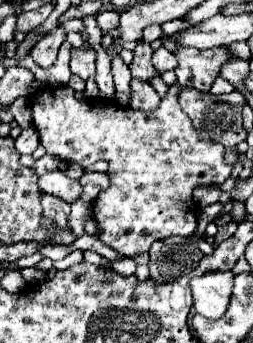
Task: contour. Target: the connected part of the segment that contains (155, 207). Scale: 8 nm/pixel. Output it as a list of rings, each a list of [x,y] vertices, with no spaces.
[[[177,84],[169,86],[161,104],[153,112],[141,112],[131,108],[121,108],[115,102],[105,102],[103,98],[77,100],[69,86],[43,86],[29,96],[33,110],[33,126],[39,130],[41,144],[47,154],[63,158],[65,162],[75,162],[79,166],[91,166],[97,160],[109,162],[109,188],[97,196],[93,202],[93,216],[101,228],[99,240],[115,248],[123,256],[149,252],[155,240],[167,236],[189,236],[197,230],[197,208],[191,192],[203,184],[223,184],[231,176],[231,164],[225,158],[223,144],[201,142],[191,120],[179,108]]]

